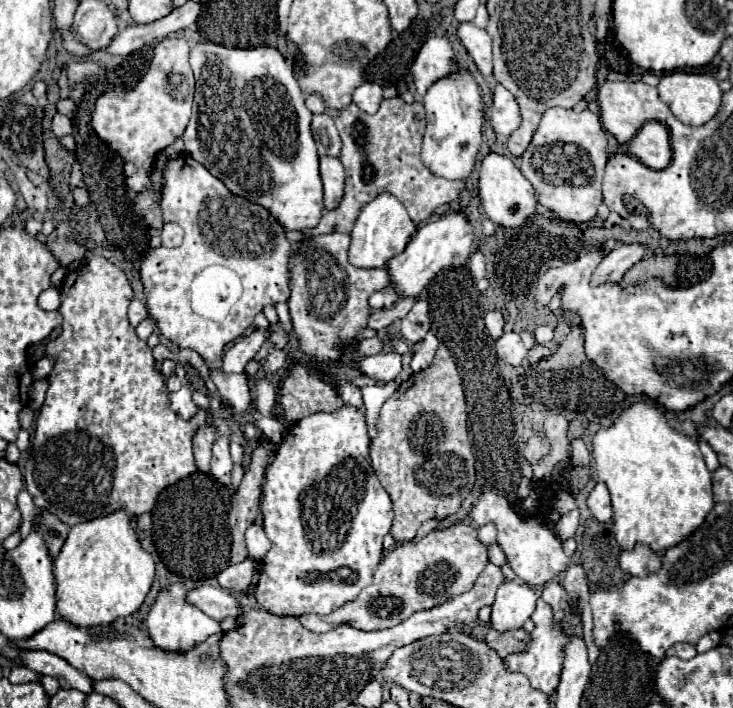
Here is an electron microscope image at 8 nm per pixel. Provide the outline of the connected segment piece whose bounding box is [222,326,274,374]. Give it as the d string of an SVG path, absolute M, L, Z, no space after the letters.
M274 326L268 328L256 328L252 334L244 336L242 340L238 340L226 354L222 360L222 370L224 372L244 372L248 360L254 358L254 354L260 350L260 346L268 340L268 336L274 332Z

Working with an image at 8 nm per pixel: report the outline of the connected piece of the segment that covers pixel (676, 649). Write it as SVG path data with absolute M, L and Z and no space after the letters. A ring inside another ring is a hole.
M680 642L680 644L674 644L674 646L666 652L666 656L678 656L678 658L684 658L684 660L694 658L694 656L696 656L696 646L694 646L694 644L684 644L684 642Z

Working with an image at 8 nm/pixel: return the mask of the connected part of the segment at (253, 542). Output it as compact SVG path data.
M252 524L246 530L246 548L248 548L248 558L256 560L256 562L260 562L262 556L270 550L270 540L266 538L262 526Z

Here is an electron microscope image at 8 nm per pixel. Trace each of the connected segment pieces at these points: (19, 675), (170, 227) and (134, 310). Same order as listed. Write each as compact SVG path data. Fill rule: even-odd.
M16 666L12 668L12 674L10 674L10 682L12 684L24 684L24 682L38 682L42 676L38 672L32 672L30 668L24 668L24 666Z
M164 224L162 232L160 232L160 238L162 238L162 244L166 248L176 248L176 246L182 244L184 230L178 224Z
M132 300L130 308L128 308L128 320L130 320L130 324L132 324L132 326L138 326L146 316L148 316L148 312L146 312L144 302Z

